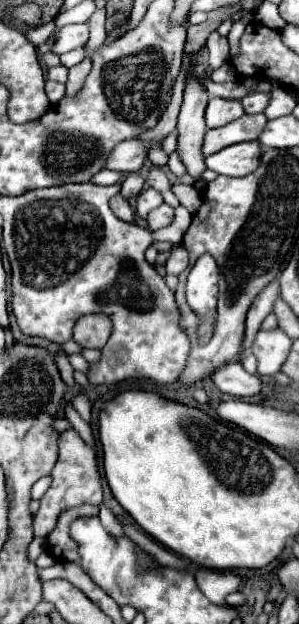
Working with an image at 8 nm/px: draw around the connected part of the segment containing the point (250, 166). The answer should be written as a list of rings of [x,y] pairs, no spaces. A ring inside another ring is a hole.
[[[258,141],[236,143],[206,157],[206,167],[220,175],[244,177],[244,175],[254,173],[262,153],[264,153],[264,147],[258,145]]]

